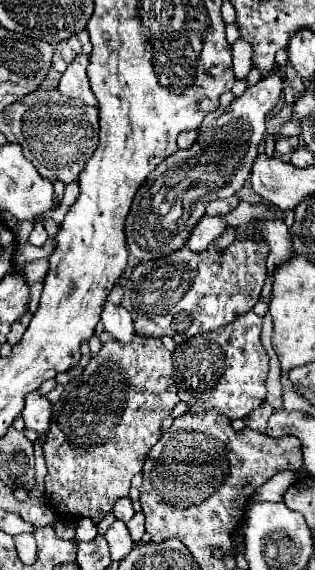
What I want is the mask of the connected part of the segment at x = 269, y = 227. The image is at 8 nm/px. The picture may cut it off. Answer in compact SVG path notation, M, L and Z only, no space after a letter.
M260 220L258 232L266 238L266 242L270 246L268 282L264 284L264 290L262 290L262 300L268 300L268 294L272 290L272 272L278 264L282 264L286 258L290 258L294 254L294 248L292 248L292 240L290 240L290 230L282 220Z

